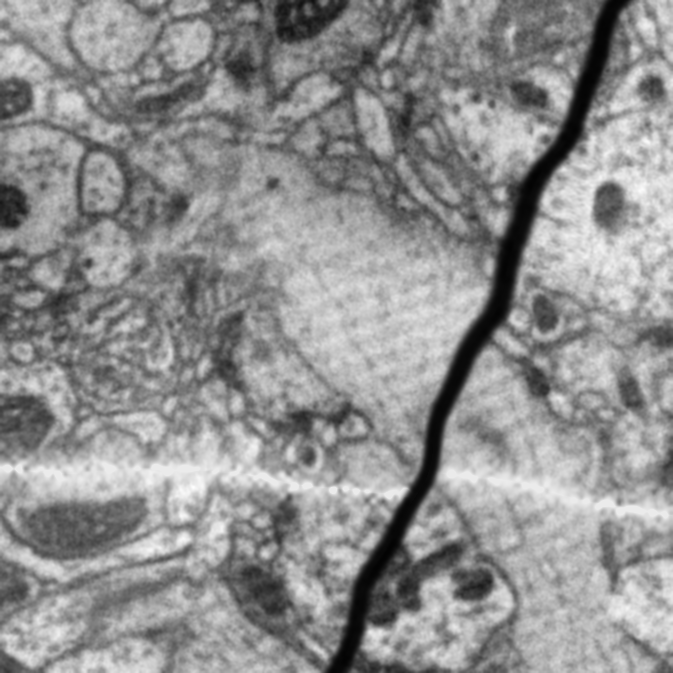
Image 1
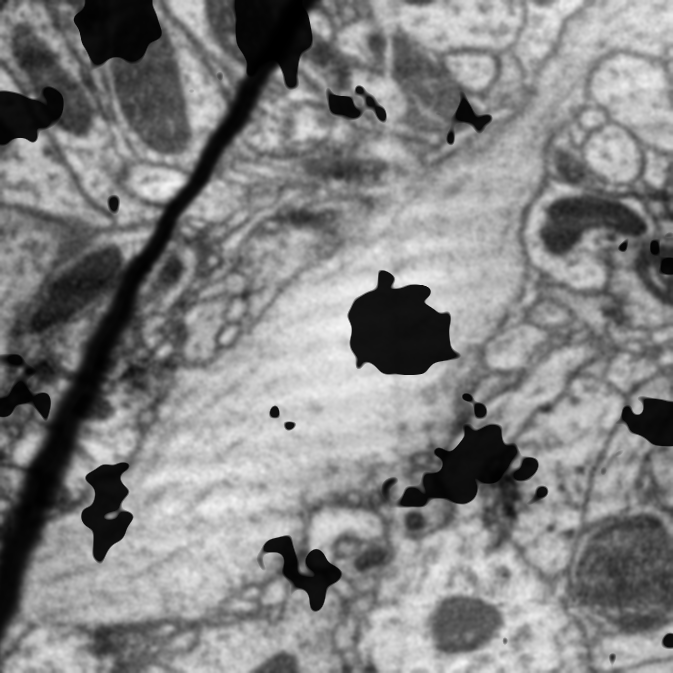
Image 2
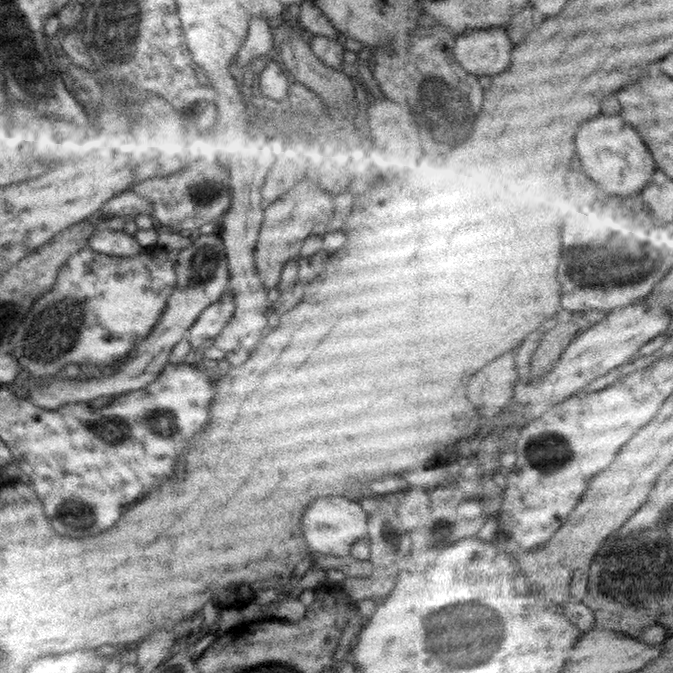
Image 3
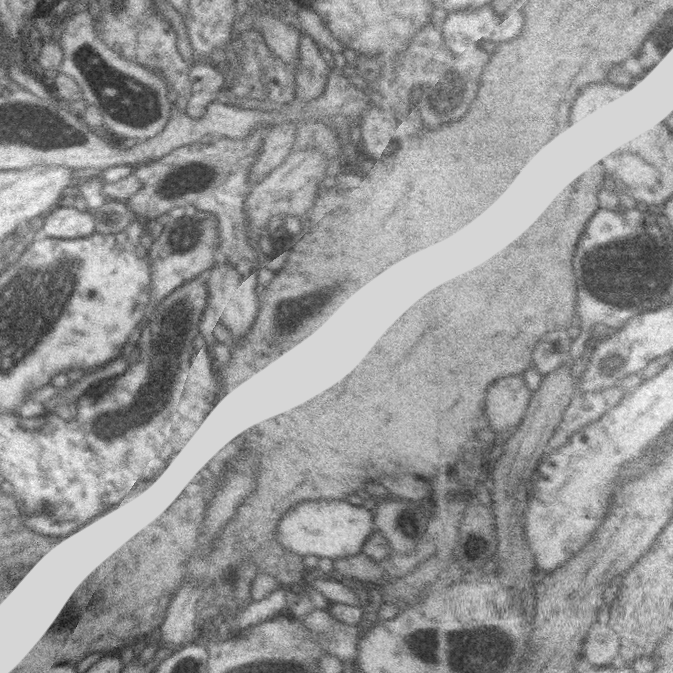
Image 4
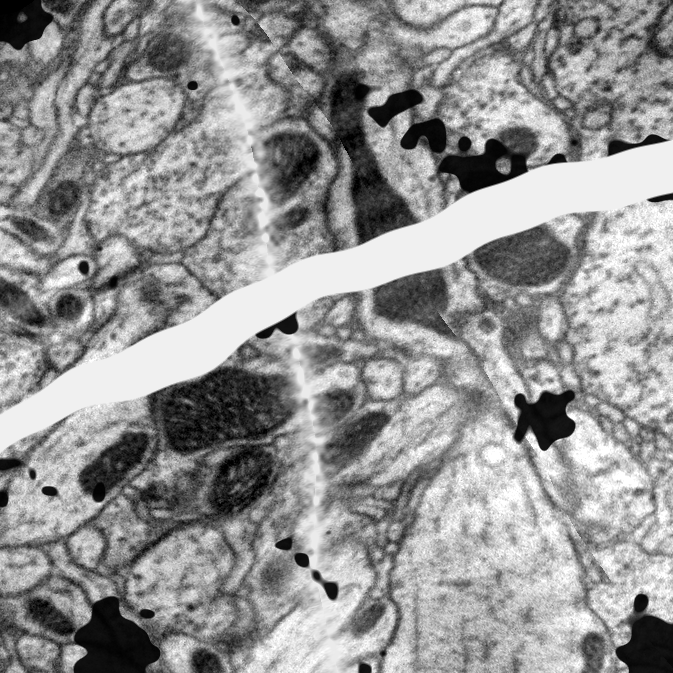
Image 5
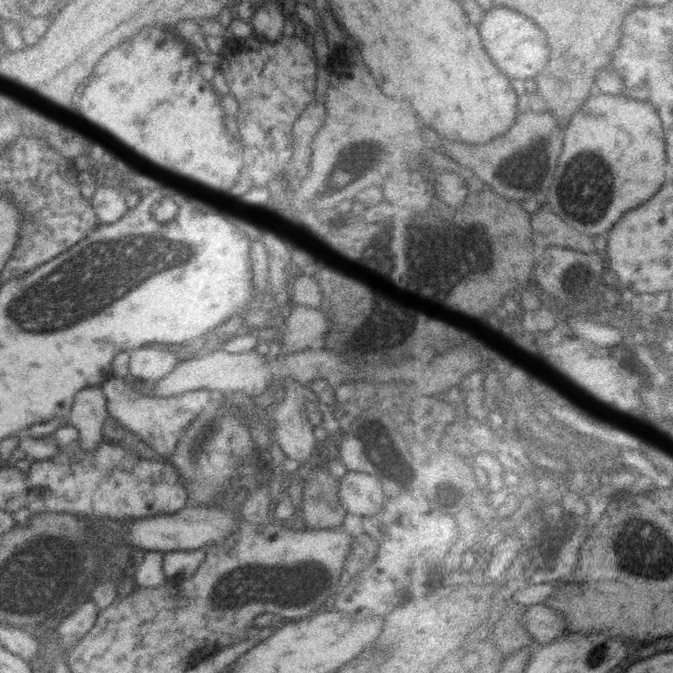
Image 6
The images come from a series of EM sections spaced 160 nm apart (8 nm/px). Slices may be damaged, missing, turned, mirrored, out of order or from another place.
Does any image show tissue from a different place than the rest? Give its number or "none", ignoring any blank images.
5

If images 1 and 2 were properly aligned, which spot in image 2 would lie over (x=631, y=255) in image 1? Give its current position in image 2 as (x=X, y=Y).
(x=432, y=642)

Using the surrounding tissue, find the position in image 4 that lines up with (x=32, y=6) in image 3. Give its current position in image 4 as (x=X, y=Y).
(x=25, y=9)

